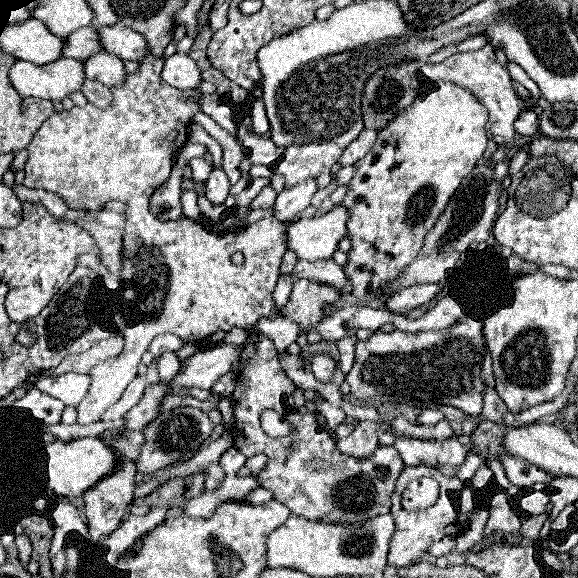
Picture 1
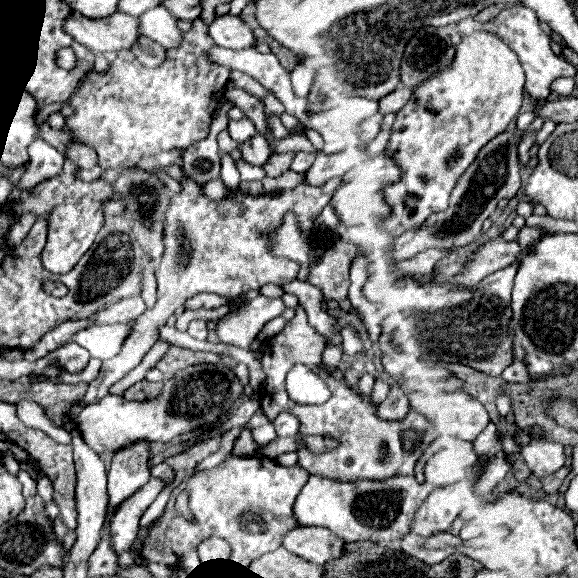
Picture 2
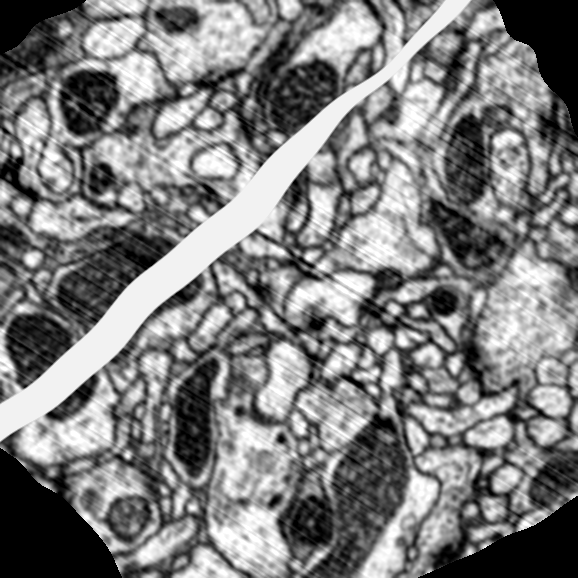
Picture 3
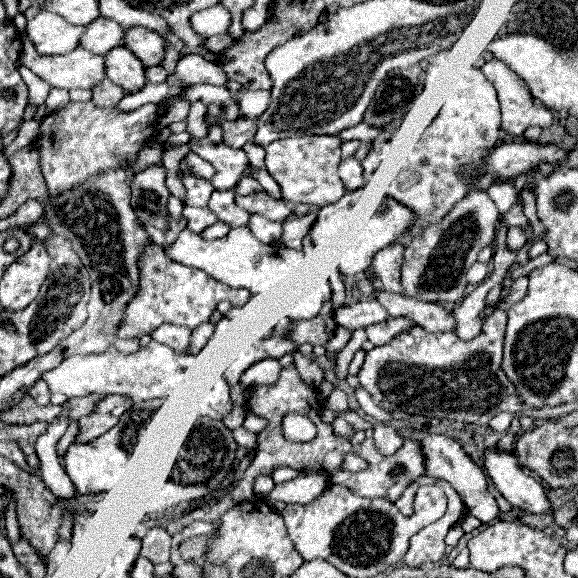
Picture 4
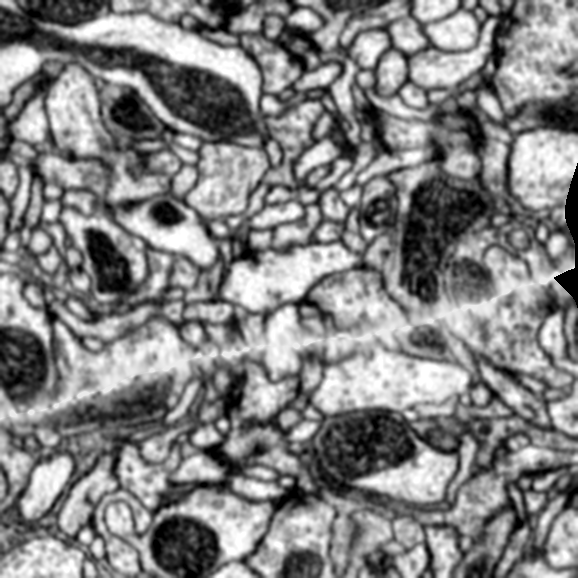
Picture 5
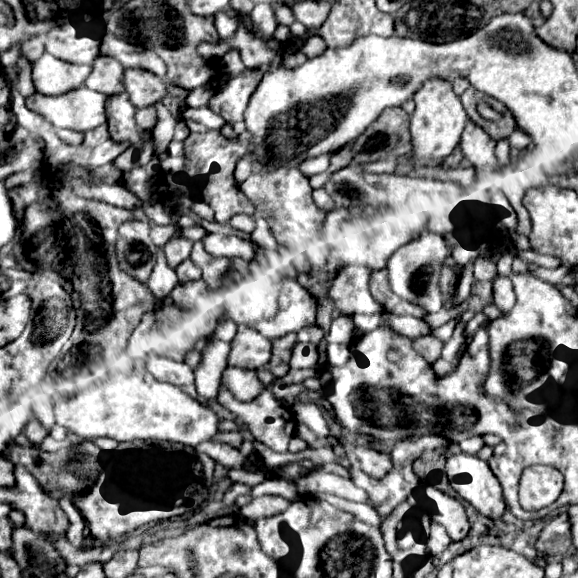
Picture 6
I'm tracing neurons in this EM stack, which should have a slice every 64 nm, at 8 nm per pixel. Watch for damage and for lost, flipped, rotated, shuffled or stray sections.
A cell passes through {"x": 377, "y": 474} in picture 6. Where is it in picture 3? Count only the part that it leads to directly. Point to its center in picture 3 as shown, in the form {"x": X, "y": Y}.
{"x": 131, "y": 195}

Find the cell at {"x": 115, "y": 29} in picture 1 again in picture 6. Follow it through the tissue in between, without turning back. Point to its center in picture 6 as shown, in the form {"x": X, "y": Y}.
{"x": 143, "y": 88}

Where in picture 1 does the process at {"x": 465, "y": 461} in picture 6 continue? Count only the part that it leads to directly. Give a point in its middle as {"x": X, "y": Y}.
{"x": 531, "y": 502}

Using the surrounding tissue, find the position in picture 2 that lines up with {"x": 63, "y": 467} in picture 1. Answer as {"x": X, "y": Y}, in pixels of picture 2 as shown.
{"x": 87, "y": 419}

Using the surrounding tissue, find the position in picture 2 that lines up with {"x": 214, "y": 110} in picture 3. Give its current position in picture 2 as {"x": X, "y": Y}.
{"x": 281, "y": 431}

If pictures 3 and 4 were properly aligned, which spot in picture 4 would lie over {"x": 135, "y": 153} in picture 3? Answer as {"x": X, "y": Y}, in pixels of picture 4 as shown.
{"x": 351, "y": 475}

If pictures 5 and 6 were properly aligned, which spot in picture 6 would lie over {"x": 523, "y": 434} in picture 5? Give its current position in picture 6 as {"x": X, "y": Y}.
{"x": 0, "y": 470}

